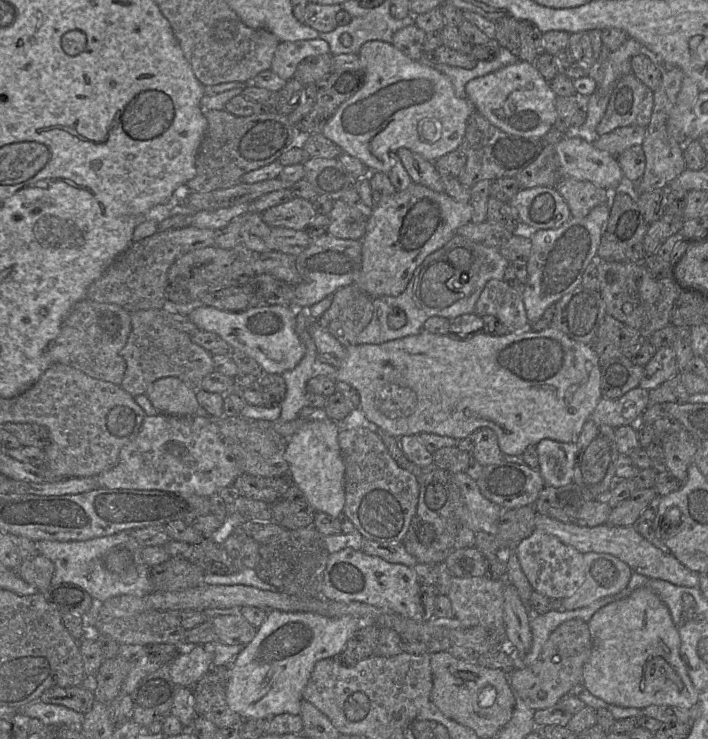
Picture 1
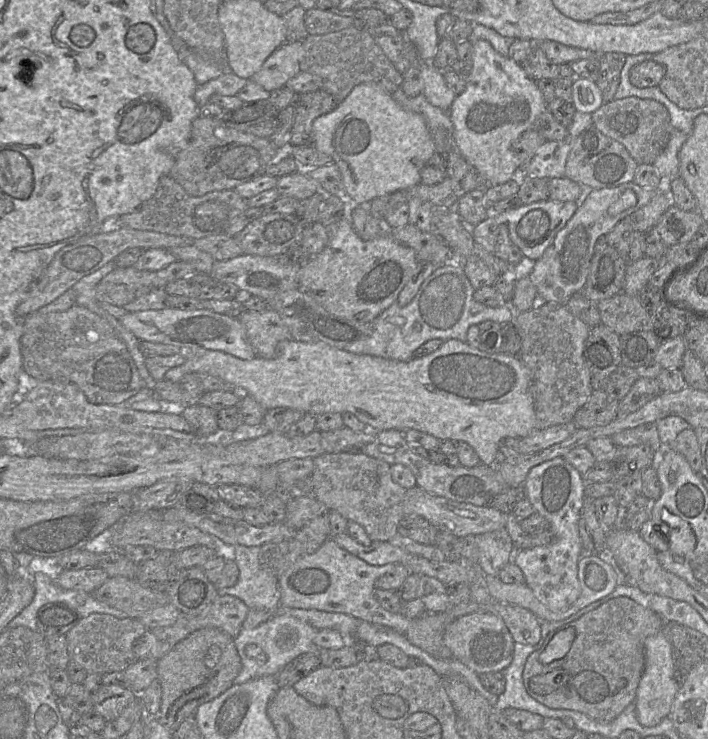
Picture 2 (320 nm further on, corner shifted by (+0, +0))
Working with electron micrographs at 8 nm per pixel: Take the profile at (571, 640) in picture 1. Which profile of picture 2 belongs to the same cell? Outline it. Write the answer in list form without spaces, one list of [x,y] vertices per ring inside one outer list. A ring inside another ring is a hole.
[[[628,597],[608,600],[548,633],[541,646],[526,660],[522,675],[525,689],[532,698],[549,708],[575,710],[597,722],[611,722],[634,702],[645,668],[644,642],[647,637],[662,631],[664,622],[657,613]]]

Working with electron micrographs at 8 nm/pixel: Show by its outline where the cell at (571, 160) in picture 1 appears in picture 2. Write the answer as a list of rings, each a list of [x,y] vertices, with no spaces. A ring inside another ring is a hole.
[[[545,141],[526,165],[526,175],[543,179],[565,177],[570,150],[568,141]]]

